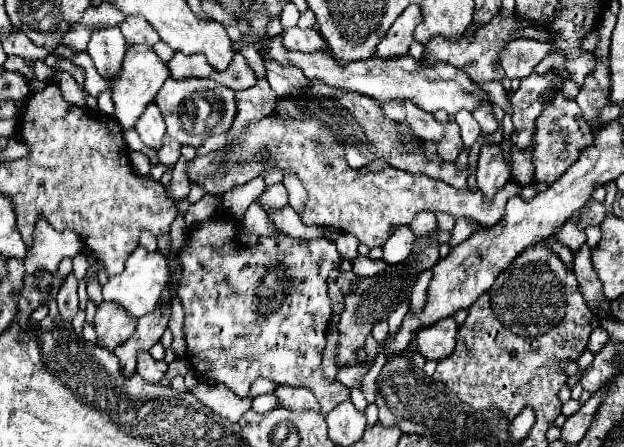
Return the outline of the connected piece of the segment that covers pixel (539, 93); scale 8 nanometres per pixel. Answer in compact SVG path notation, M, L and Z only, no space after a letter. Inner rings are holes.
M535 75L521 79L521 87L511 95L513 105L513 125L515 131L511 135L511 141L519 145L519 149L527 149L527 145L533 145L535 135L535 119L545 109L547 101L555 95L551 89L555 85L555 79L547 75Z

